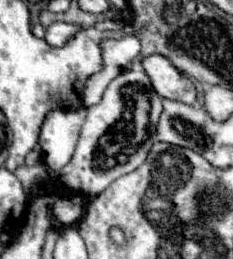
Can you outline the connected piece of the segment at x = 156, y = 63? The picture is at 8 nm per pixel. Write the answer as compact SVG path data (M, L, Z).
M149 55L143 59L143 69L151 79L153 89L159 97L183 101L187 105L195 103L195 85L185 77L169 59L163 55Z

